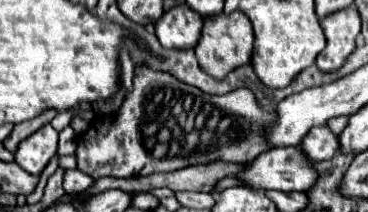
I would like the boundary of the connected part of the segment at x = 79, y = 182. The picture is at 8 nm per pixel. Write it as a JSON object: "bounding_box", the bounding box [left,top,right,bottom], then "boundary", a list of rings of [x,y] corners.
{"bounding_box":[64,168,94,194],"boundary":[[[76,168],[64,172],[64,190],[68,194],[82,194],[92,182],[94,182],[94,178],[90,178],[88,174],[82,174]]]}

